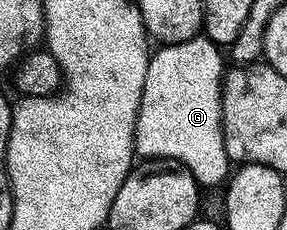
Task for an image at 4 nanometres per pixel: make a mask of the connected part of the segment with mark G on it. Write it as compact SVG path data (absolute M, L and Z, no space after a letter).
M206 37L186 39L180 43L169 43L149 58L149 69L145 73L145 89L135 122L135 150L147 159L176 159L193 173L200 188L215 187L228 178L229 160L223 140L223 77L225 66L219 56L220 48Z

